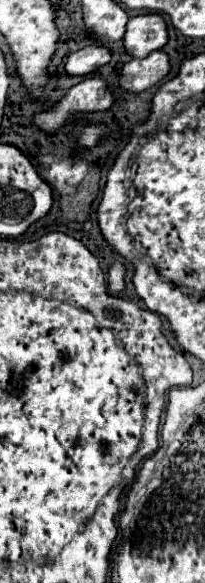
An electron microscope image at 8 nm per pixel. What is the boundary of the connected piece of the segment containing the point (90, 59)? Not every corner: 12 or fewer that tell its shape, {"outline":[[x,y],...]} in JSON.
{"outline":[[88,45],[68,57],[68,75],[88,75],[110,63],[108,45]]}

